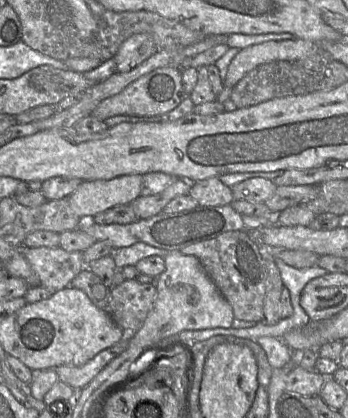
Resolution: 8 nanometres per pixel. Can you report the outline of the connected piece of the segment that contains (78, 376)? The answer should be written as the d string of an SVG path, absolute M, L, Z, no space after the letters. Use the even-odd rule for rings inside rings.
M122 339L114 346L99 352L94 358L82 366L60 366L55 368L59 381L81 390L116 356L122 353L128 345L128 339Z

